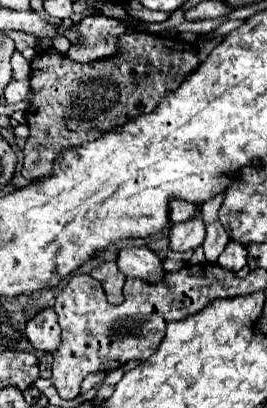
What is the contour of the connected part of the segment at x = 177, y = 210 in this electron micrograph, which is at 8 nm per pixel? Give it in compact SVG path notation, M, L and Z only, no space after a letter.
M172 198L172 202L170 202L168 206L170 206L168 216L170 216L170 220L172 220L174 224L176 224L176 222L184 222L184 220L188 220L188 218L192 218L192 216L196 214L196 208L194 208L190 202L180 200L180 198Z

